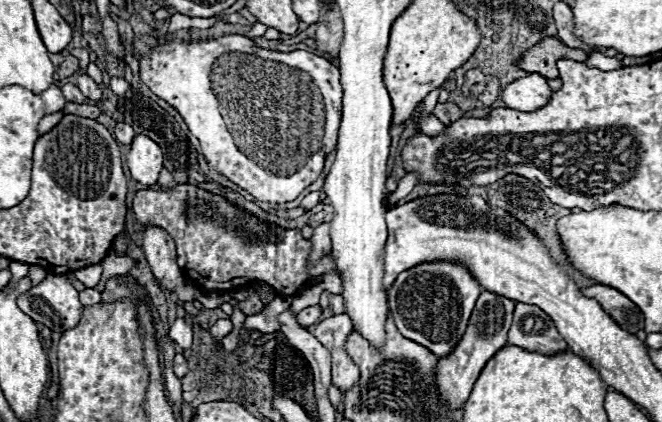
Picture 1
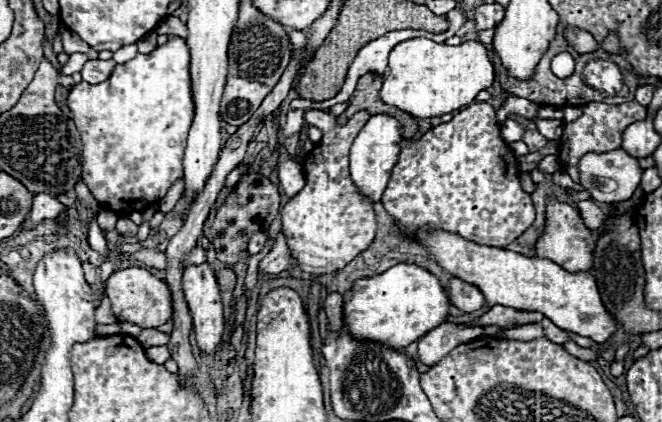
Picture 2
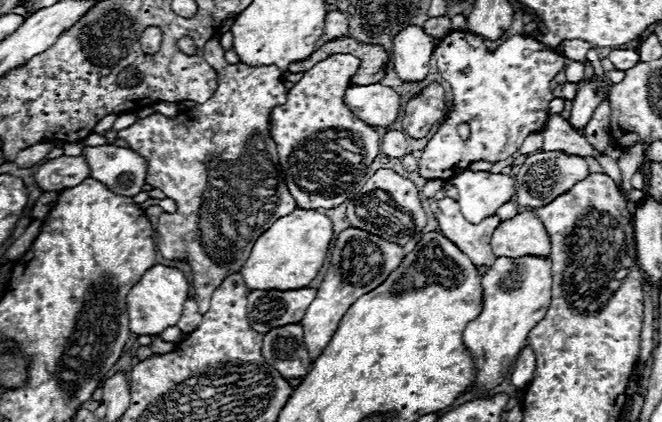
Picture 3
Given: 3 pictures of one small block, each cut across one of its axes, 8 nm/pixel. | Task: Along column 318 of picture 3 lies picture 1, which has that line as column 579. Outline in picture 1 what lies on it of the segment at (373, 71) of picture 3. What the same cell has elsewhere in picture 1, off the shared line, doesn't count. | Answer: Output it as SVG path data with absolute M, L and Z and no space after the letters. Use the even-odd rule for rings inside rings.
M554 36L544 38L542 42L538 42L536 46L532 46L522 62L520 68L526 72L540 72L546 78L558 78L558 68L556 68L556 60L562 58L570 58L570 60L588 60L588 52L580 50L580 48L568 48L564 42L560 42Z

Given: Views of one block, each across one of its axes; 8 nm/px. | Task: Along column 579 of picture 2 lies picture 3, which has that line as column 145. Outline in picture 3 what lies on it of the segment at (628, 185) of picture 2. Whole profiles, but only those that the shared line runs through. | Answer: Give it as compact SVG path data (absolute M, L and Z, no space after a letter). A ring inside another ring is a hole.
M84 146L82 156L90 166L90 176L102 184L108 184L112 192L122 196L136 196L142 192L144 180L144 160L136 156L130 148L116 146Z

